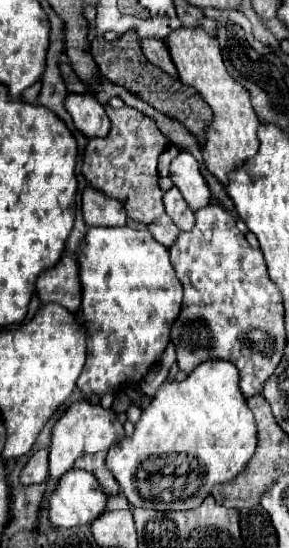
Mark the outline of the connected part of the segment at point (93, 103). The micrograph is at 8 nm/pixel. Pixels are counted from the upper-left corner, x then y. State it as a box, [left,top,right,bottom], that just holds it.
[66,93,110,137]

